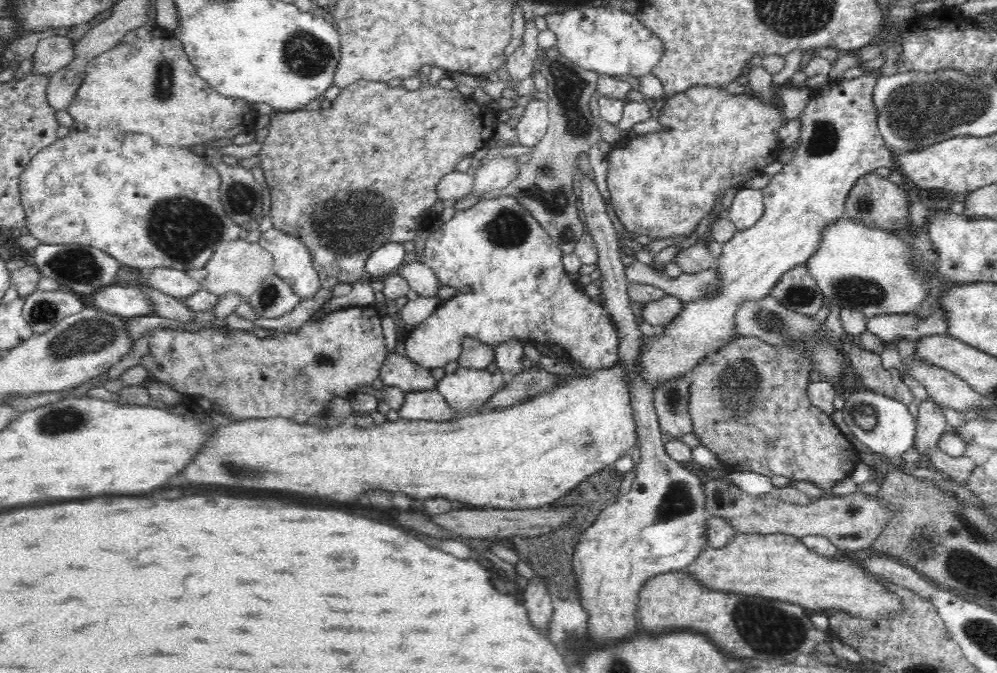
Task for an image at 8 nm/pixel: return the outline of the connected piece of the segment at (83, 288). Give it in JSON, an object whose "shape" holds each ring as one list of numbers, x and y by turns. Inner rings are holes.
{"shape":[[42,244,31,253,34,254,35,267,42,275,59,282,61,288,73,292,86,300,92,292,98,292,104,286,116,285,116,274,120,272,122,263,98,248,81,245]]}

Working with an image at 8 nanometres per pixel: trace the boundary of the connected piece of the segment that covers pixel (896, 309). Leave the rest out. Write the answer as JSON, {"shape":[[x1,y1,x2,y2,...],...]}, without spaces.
{"shape":[[844,218,823,235,822,246,806,260,806,267,826,302,836,302,841,309,857,309,867,317,914,315,935,285,935,269,925,265,918,250,897,234]]}

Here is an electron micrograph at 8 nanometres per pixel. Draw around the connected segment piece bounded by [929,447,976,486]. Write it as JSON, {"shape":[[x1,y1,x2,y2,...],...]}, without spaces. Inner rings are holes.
{"shape":[[934,447,929,455,933,470,959,482,962,486,966,486,966,481,976,468,976,464,968,456,952,457,938,447]]}

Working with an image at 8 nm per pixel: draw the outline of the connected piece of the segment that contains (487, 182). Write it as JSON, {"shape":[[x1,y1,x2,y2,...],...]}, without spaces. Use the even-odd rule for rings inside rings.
{"shape":[[497,150,495,158,476,169,471,192,480,196,506,188,517,177,519,166,520,163,516,162,516,158,502,157]]}

